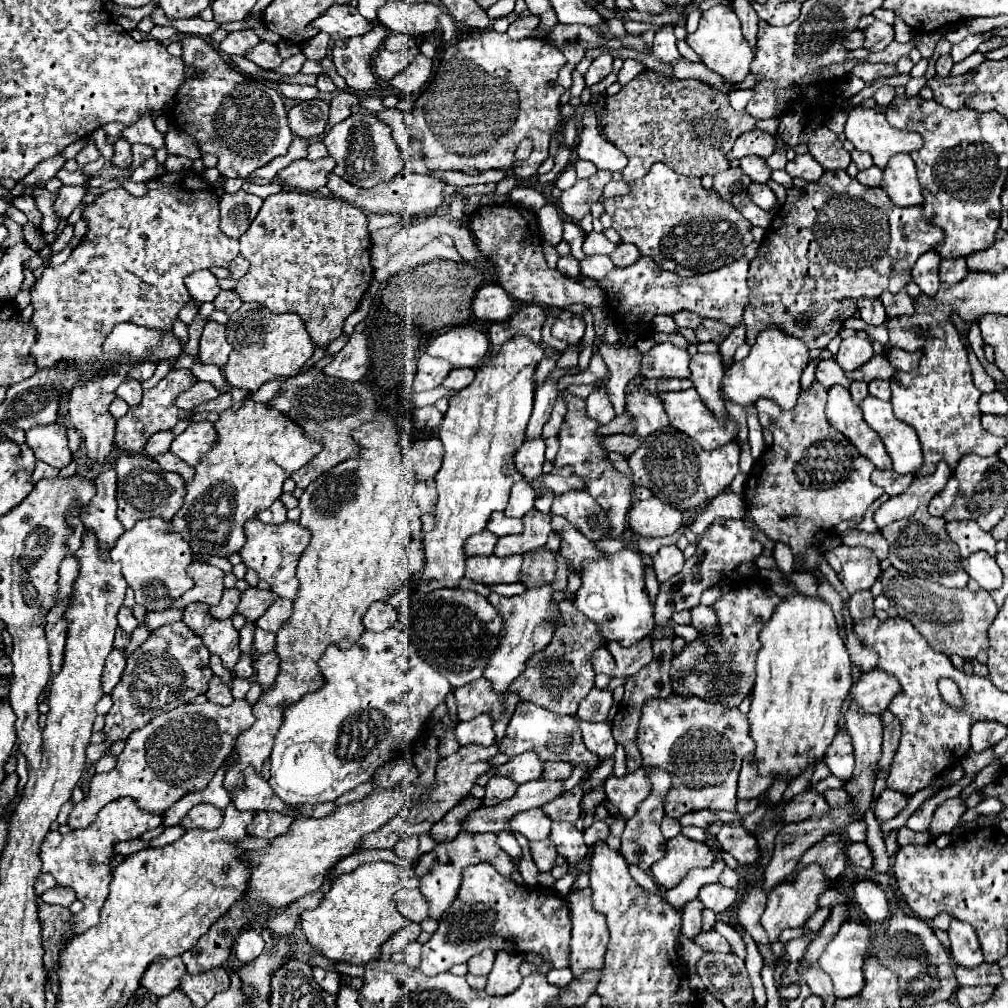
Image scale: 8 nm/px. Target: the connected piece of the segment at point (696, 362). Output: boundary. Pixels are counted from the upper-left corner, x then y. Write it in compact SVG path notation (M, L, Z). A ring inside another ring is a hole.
M693 354L691 358L691 382L703 400L703 404L725 424L729 420L729 412L725 408L725 402L721 400L719 388L721 378L725 374L725 368L721 364L719 354Z

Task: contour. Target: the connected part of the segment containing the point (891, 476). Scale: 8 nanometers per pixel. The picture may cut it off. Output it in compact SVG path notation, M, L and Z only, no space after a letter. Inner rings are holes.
M873 470L871 474L871 480L873 484L881 486L889 496L897 496L897 494L903 494L909 484L913 482L913 474L897 474L893 470Z

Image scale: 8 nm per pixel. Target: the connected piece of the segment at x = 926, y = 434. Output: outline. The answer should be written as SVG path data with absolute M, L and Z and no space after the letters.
M949 322L943 324L943 332L943 338L927 340L923 348L923 360L917 370L897 372L891 378L893 412L899 420L911 424L917 430L923 448L925 462L915 472L915 476L931 474L941 460L945 460L949 464L949 470L953 472L961 456L971 452L993 456L1005 446L1005 440L1001 436L993 436L985 428L981 428L981 412L977 406L981 392L973 384L967 350L961 344L959 332Z

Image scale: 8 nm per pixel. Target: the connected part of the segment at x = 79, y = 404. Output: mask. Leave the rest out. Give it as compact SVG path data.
M129 364L127 366L117 366L117 372L107 372L105 376L99 376L93 382L87 382L83 386L75 386L75 390L69 396L69 418L75 426L75 430L83 434L89 458L93 458L97 462L103 462L111 454L113 436L115 436L115 418L109 414L107 408L115 398L117 386L123 382L125 374L131 368L133 366L129 366Z

